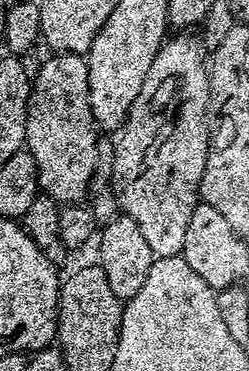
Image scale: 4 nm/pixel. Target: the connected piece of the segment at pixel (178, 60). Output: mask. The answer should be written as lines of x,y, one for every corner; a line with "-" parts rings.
174,36
162,42
156,59
152,59
152,67
148,67
148,75
144,75
144,83
140,86
140,95
136,95
136,103
132,103
132,107
126,116
126,122
123,123
120,132
117,134
114,141
114,158
112,159
112,175
110,176
114,195
118,200
119,210
125,216
130,217
132,223
136,223
136,227
140,227
140,232
144,235
144,240
147,241
148,247
152,247
155,258
176,257
181,254
184,247
184,235
188,232
188,219
192,219
192,211
200,204
200,183
202,182
204,167
208,159
208,151
210,150
210,126
208,124
208,114
210,111
208,107
210,75
208,72
208,53
197,36

